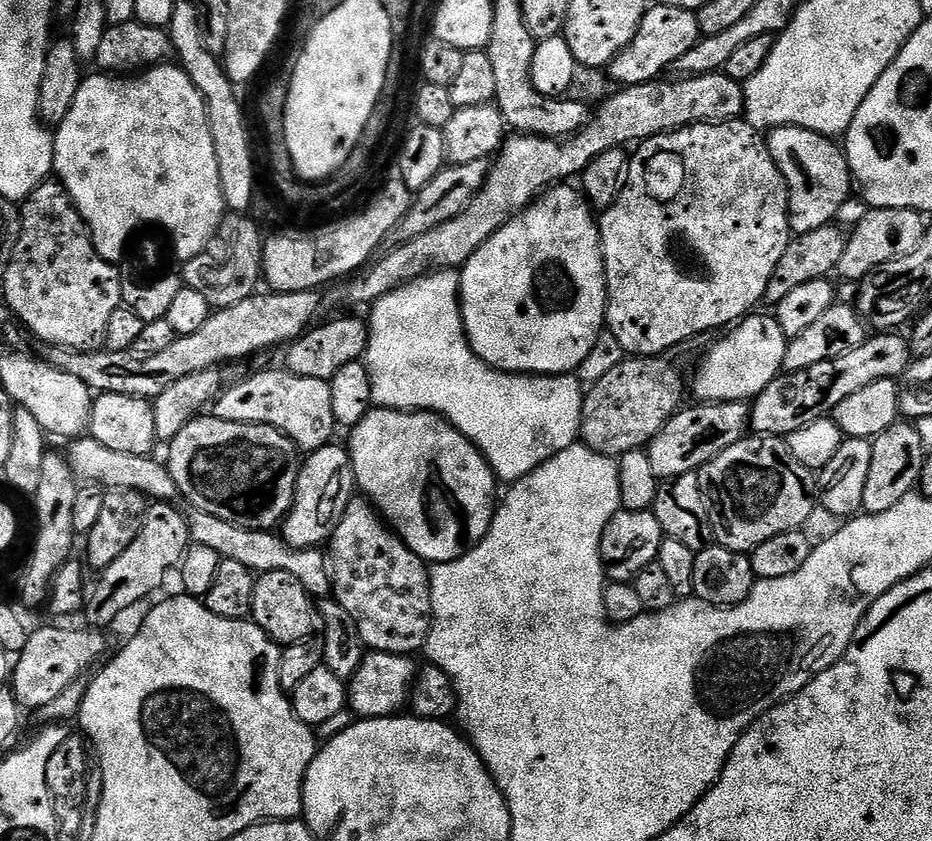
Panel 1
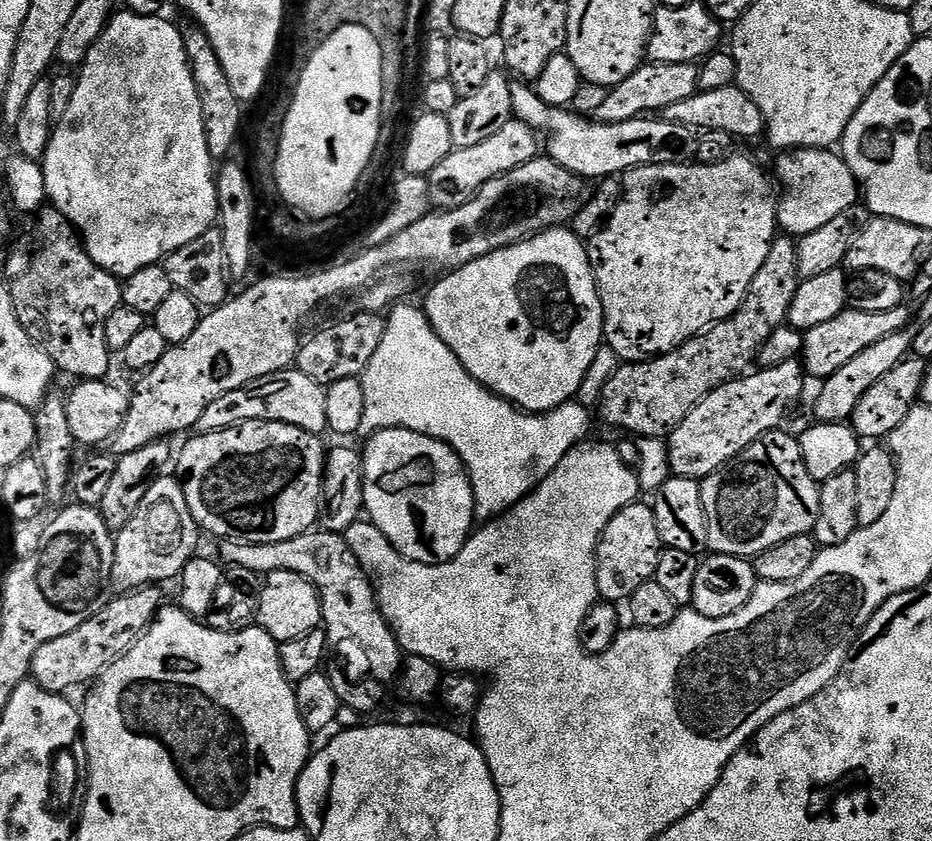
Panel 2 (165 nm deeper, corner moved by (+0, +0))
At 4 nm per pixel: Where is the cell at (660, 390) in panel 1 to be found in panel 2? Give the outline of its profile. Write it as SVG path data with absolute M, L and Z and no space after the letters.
M777 235L766 262L762 262L762 270L758 270L754 278L748 297L727 320L719 320L693 340L672 352L665 352L663 356L621 363L610 382L606 382L606 390L598 405L605 418L614 427L625 428L628 431L625 433L640 438L664 438L715 388L747 373L753 367L751 364L757 363L764 343L772 337L774 330L785 327L790 302L794 302L794 294L802 279L797 245L791 235Z

